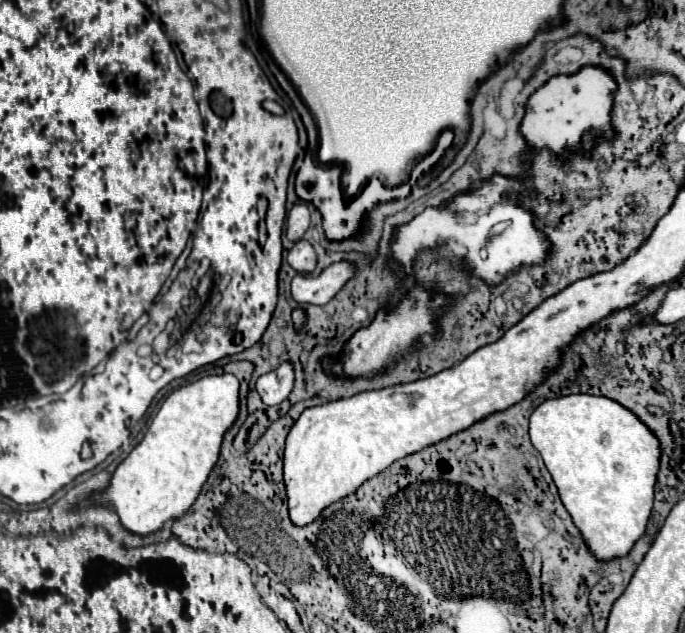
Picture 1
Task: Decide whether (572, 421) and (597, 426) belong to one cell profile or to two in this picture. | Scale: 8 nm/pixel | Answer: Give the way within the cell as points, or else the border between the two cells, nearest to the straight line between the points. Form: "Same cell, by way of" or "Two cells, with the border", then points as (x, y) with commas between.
Same cell, by way of (585, 425)

